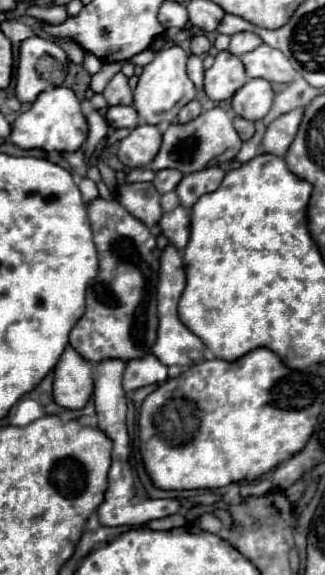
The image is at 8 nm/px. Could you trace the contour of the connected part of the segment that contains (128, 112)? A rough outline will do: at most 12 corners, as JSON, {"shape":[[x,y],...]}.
{"shape":[[110,106],[106,120],[112,128],[136,128],[134,106]]}

